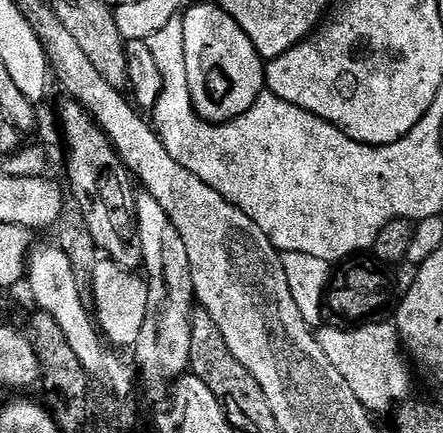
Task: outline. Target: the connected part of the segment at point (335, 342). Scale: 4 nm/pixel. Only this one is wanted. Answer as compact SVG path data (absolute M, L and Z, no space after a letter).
M363 322L357 326L326 327L319 327L316 332L320 350L328 354L328 362L340 370L340 378L352 386L352 394L360 398L367 410L374 414L389 413L395 406L411 399L410 368L406 365L404 345L393 323Z

